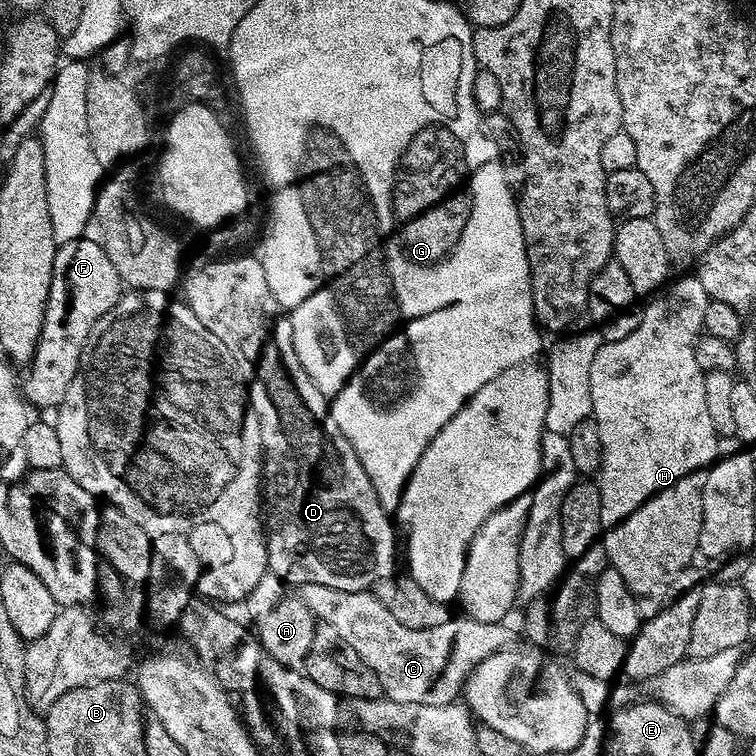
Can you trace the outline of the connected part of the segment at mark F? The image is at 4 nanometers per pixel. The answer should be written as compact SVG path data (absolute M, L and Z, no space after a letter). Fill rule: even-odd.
M88 239L61 243L54 254L42 334L36 343L32 363L27 369L28 377L22 380L22 396L29 405L37 404L40 408L52 409L59 405L74 374L80 368L82 350L94 322L98 322L106 310L120 301L122 285L118 270L114 270L114 262L110 262L103 244Z

